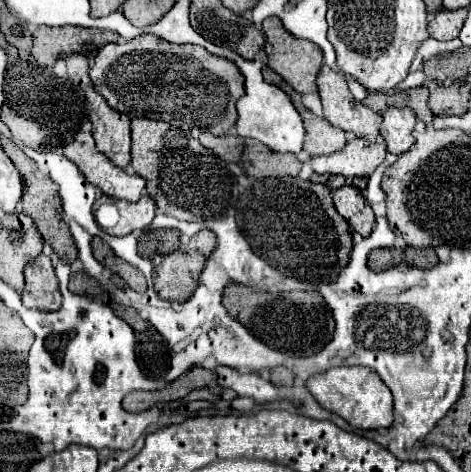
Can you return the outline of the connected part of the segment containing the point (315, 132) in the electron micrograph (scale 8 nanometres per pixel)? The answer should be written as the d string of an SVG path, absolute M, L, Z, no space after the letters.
M263 67L263 77L281 87L293 101L295 109L299 111L299 115L303 117L303 123L305 123L305 129L307 129L307 135L305 135L305 143L303 143L303 151L311 157L315 155L331 155L335 151L341 151L345 145L347 145L347 137L341 129L333 127L327 119L323 117L317 117L313 115L303 103L301 103L301 93L297 93L283 77L279 77L273 69L269 67Z

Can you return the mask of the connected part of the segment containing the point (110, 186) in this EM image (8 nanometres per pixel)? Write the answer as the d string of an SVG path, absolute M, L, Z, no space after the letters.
M79 131L65 147L65 157L83 171L89 183L99 187L109 197L139 201L145 193L145 179L115 167L101 151L97 151L91 133Z

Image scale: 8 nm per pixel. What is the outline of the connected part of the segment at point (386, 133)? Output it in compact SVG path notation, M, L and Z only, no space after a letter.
M389 107L383 115L383 125L381 125L381 135L387 143L387 151L401 155L407 151L415 139L413 139L413 127L415 127L415 113L409 107Z

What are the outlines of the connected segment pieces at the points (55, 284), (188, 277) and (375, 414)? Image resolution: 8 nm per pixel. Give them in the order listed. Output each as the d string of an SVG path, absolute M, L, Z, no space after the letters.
M47 255L35 257L25 267L25 291L23 291L23 305L29 309L47 309L55 311L61 307L61 293L59 281L55 277L51 259Z
M197 233L187 247L173 251L161 259L153 271L153 285L161 299L167 301L187 301L197 287L197 279L207 263L205 255L215 249L215 233Z
M335 367L327 373L315 375L307 381L307 389L331 413L341 415L353 427L359 429L381 429L393 423L393 397L385 383L369 367Z

